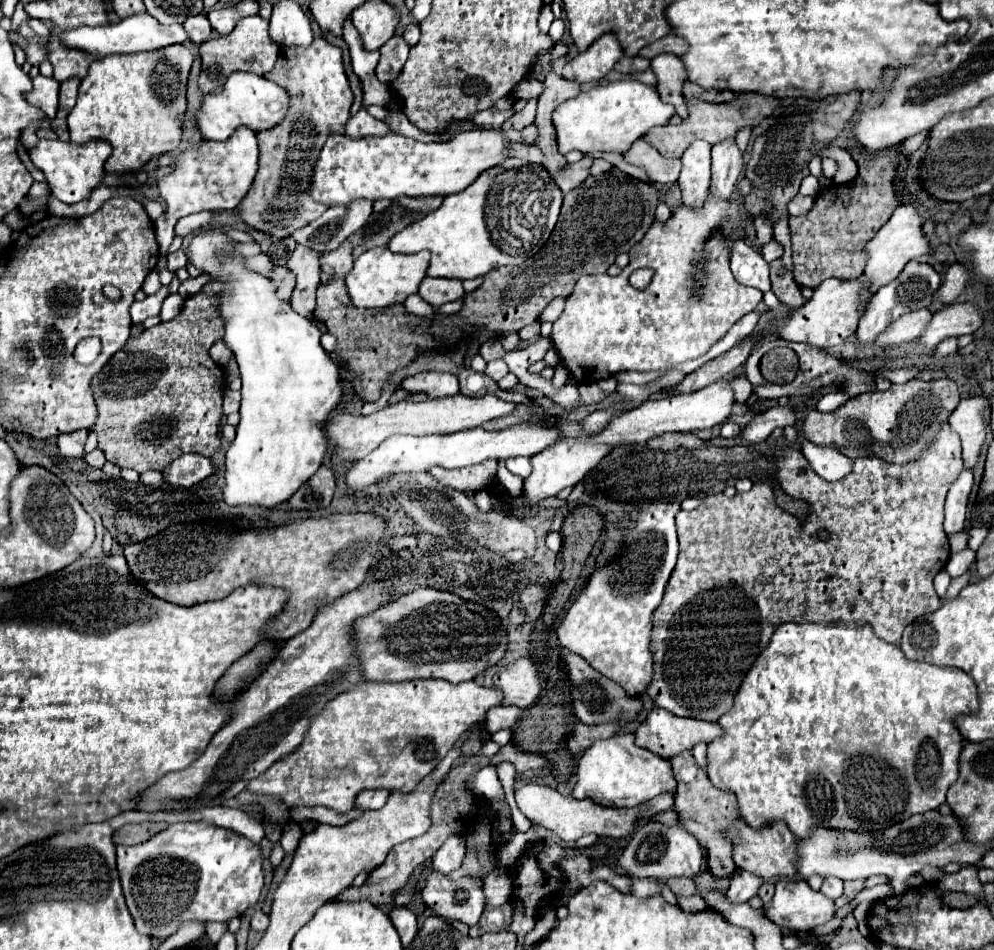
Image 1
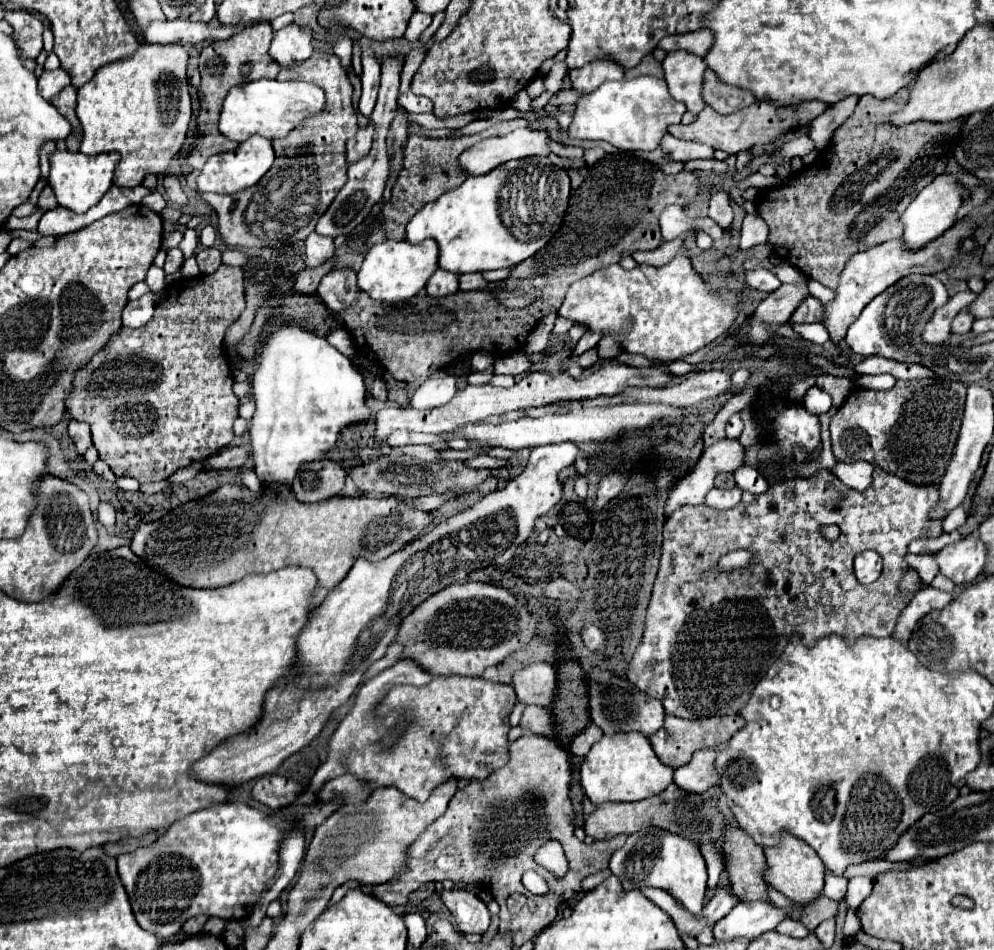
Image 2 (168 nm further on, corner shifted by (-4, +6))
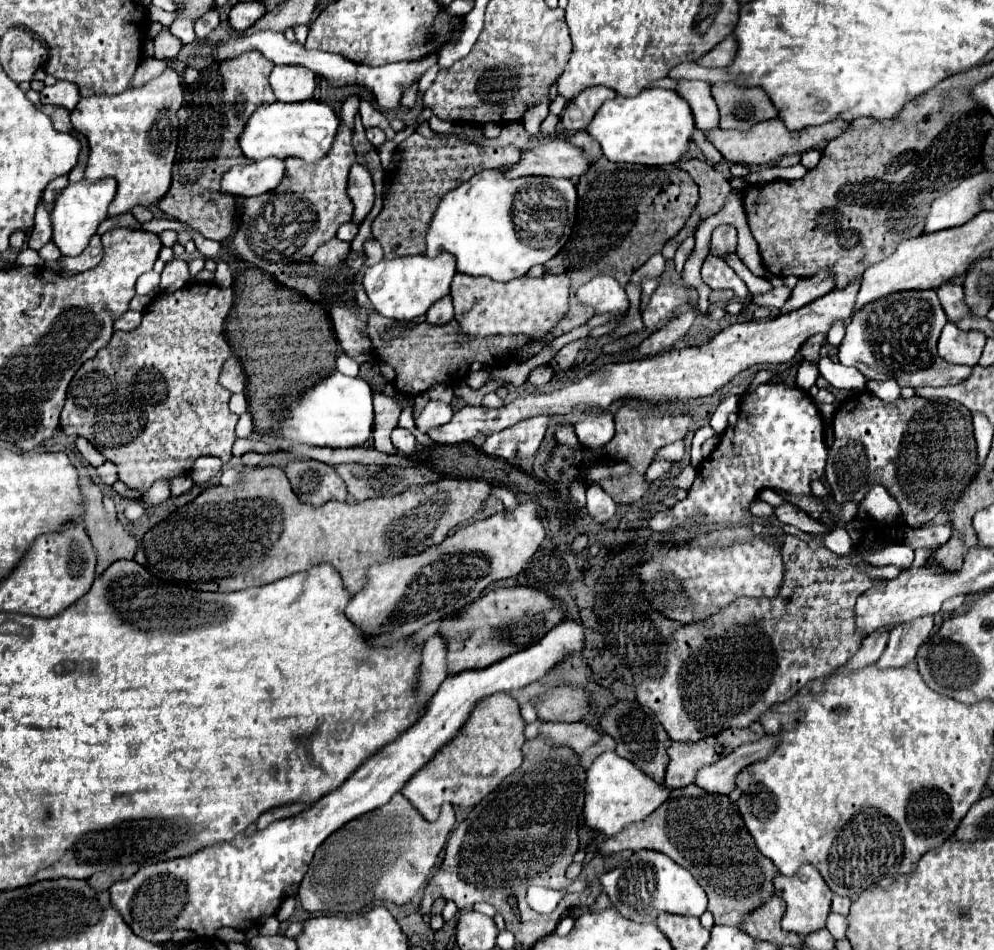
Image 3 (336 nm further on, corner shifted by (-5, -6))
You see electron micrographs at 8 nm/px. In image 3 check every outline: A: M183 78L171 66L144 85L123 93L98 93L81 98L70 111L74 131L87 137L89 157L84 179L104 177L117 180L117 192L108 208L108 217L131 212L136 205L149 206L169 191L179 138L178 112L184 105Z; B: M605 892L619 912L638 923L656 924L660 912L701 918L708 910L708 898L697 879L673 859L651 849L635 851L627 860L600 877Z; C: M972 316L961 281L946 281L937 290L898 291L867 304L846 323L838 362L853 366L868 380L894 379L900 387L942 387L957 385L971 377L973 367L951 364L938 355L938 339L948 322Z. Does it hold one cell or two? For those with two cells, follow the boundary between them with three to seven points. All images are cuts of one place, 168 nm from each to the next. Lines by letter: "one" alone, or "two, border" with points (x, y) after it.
A: one
B: one
C: two, border (937, 290), (936, 295), (948, 321)

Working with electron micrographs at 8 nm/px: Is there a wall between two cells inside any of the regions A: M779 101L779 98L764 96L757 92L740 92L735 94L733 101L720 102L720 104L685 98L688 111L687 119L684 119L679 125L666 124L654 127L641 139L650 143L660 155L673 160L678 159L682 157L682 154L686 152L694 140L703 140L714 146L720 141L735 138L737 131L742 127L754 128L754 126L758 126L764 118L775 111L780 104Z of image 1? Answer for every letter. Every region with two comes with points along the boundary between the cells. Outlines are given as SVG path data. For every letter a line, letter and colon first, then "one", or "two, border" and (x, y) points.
A: one

